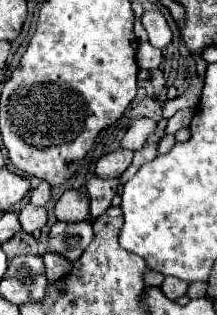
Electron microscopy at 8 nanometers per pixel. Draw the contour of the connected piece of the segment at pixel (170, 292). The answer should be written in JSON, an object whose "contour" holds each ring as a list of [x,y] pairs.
{"contour":[[[165,277],[165,281],[163,281],[163,285],[161,285],[161,291],[165,293],[165,297],[167,299],[179,299],[179,297],[183,297],[185,293],[187,293],[187,283],[185,281],[181,281],[181,279],[175,279],[175,277]]]}

